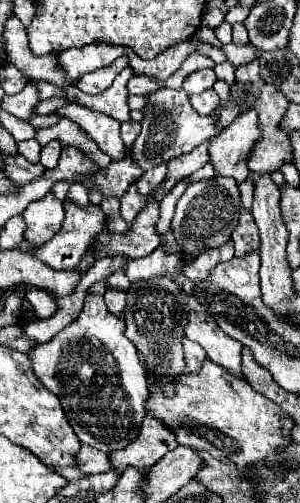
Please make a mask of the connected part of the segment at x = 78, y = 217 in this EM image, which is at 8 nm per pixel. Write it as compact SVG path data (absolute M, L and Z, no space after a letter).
M70 200L64 202L64 208L66 208L66 218L64 218L62 230L52 240L48 240L44 246L40 246L36 250L32 250L28 246L28 242L22 242L18 246L18 250L20 252L32 252L36 258L40 258L42 262L46 262L48 266L52 266L54 270L76 270L78 262L82 260L82 256L92 246L94 236L104 228L104 212L100 210L100 206L94 206L94 204L90 204L88 208L78 208Z

